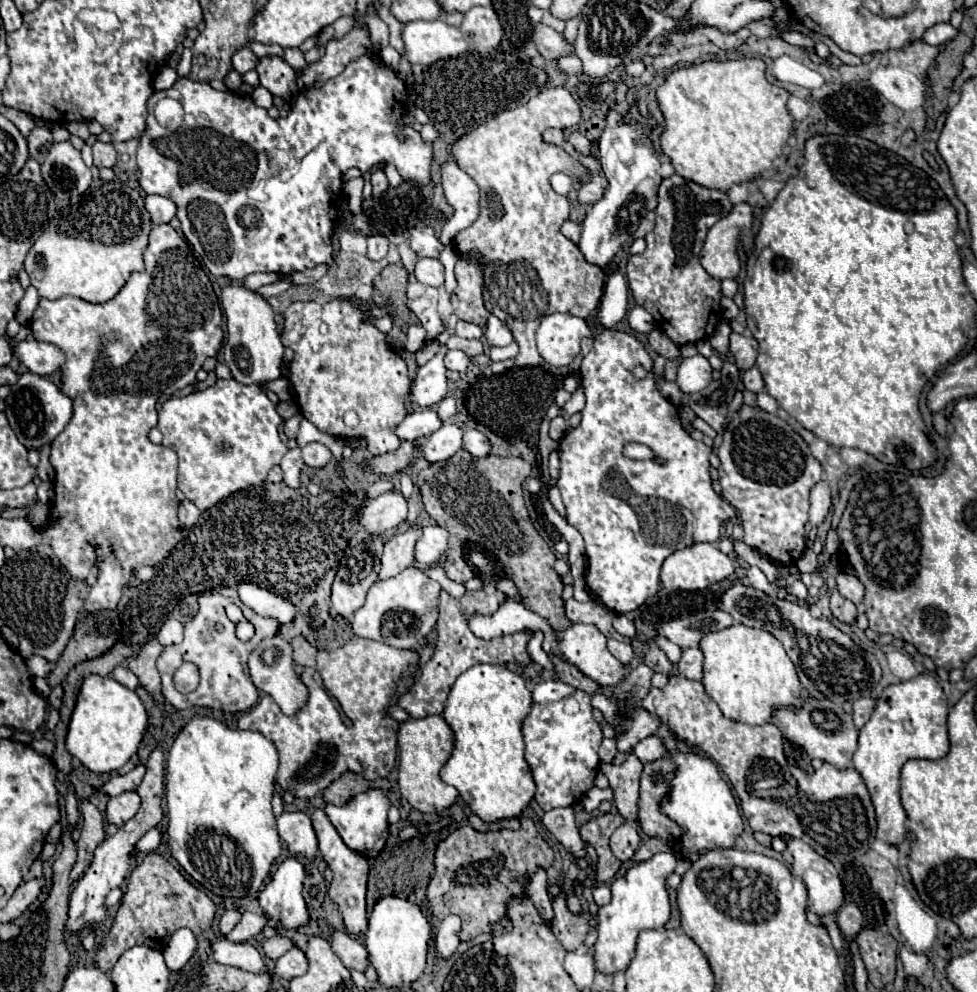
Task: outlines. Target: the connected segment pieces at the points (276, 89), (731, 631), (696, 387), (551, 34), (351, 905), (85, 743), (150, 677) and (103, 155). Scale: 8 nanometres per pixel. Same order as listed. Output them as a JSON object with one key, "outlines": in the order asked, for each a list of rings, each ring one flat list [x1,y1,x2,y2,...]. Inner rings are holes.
{"outlines":[[[262,58,256,72,260,76,260,86,264,86,270,94,282,98,284,102,290,102,296,96,296,72,282,58]],[[734,624,704,636,700,650,704,652,702,684,726,718,742,724,766,724,772,720,774,708,802,704,794,662,770,632]],[[696,354,692,358,684,358,678,368,676,382,678,382,680,390,686,394,700,392,702,388,706,388,712,382,710,362,702,354]],[[538,24,536,30,534,30,534,36,532,40,536,42,538,46,538,52,548,58,548,60,558,60,562,56,568,56,568,54,574,54,574,48,572,44,564,38,562,32,556,32,554,28,548,28,544,24]],[[314,810,314,814,312,814,312,826,314,826,314,832,316,832,320,854,330,864,330,868,334,870,334,878,330,882,328,896,338,906,338,910,340,910,340,914,344,918,346,930,350,934,364,936,366,928,368,928,368,916,366,916,366,880,368,880,370,860,366,860,366,856,358,856,358,852,354,852,352,848,346,848,346,844,342,844,342,838,338,836,336,828,330,824,328,816,324,814,324,810]],[[88,676,80,688,78,702,72,712,66,748,88,770,100,774,112,772,122,768,136,754,146,726,146,708,134,690,108,676]],[[152,640,136,656,130,656,126,660,126,668,130,668,140,678,142,686,150,690,158,702,164,700,160,694,160,674,156,670,156,658,160,656,160,652,162,644,158,640]],[[96,140,92,146,92,154,94,154,94,166,96,168,104,168,104,166,112,168,116,164,116,150,112,144]]]}

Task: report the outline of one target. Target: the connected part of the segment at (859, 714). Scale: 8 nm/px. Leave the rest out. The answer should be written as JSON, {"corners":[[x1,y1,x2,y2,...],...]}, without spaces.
{"corners":[[860,698,854,702,854,714,852,716,854,716,856,728,862,728,870,720,874,706,876,706,876,702,872,698]]}

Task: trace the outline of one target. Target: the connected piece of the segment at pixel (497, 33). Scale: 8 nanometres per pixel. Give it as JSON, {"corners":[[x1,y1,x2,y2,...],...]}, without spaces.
{"corners":[[476,6,466,12,460,28,462,32,474,36,476,52,488,52,490,48,496,48,504,35,498,14,492,6]]}

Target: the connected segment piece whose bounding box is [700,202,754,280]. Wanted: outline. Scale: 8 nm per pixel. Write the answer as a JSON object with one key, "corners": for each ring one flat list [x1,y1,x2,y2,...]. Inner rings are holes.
{"corners":[[748,202,736,204,732,212,716,222,704,242,700,262,718,280,736,278,740,274,740,258,736,254,740,234,754,224,754,206]]}

